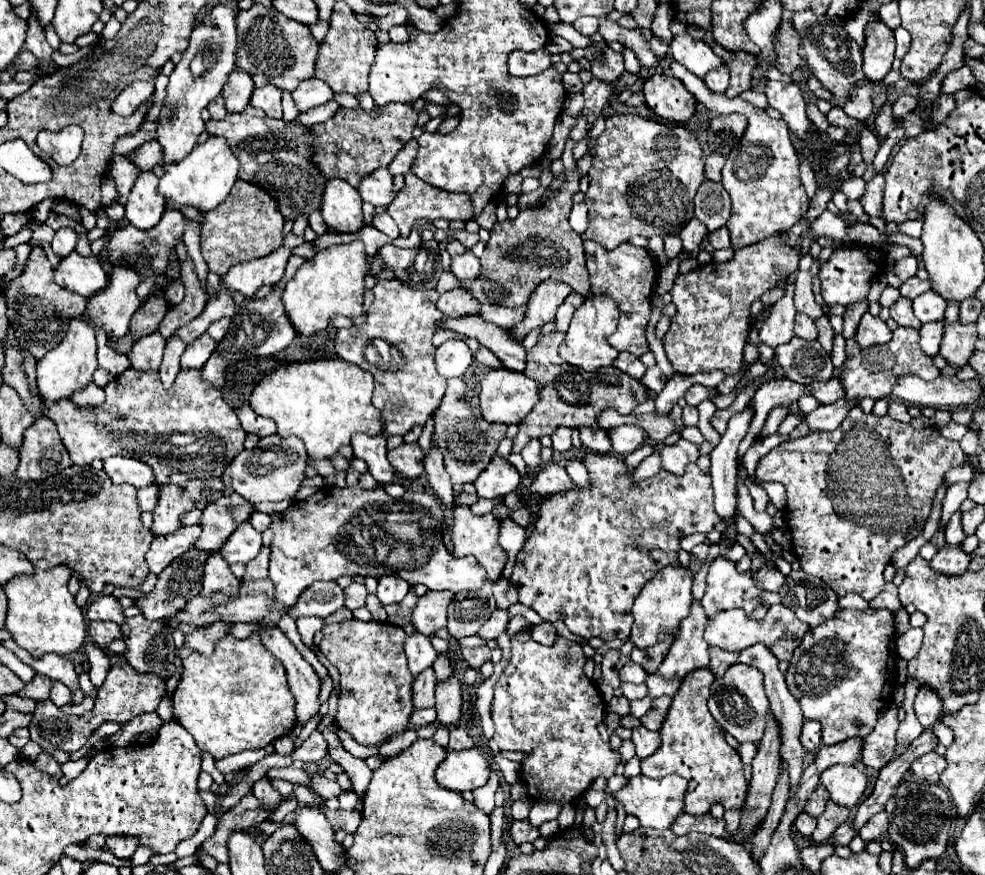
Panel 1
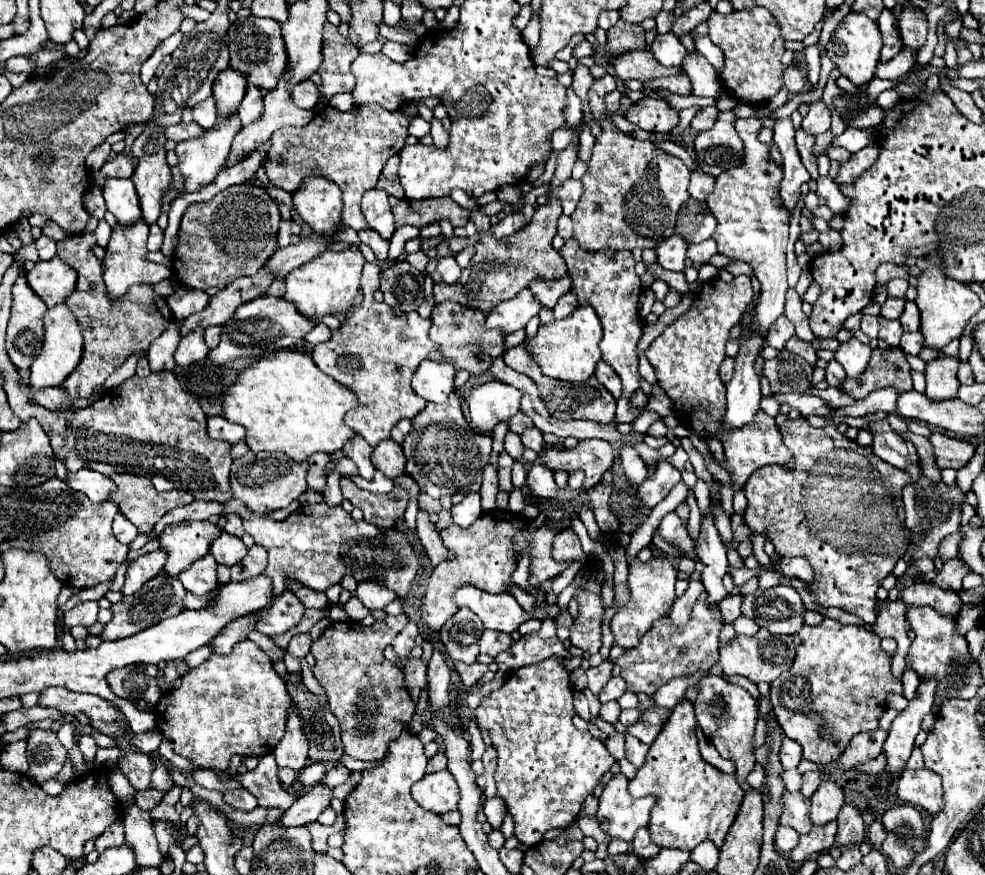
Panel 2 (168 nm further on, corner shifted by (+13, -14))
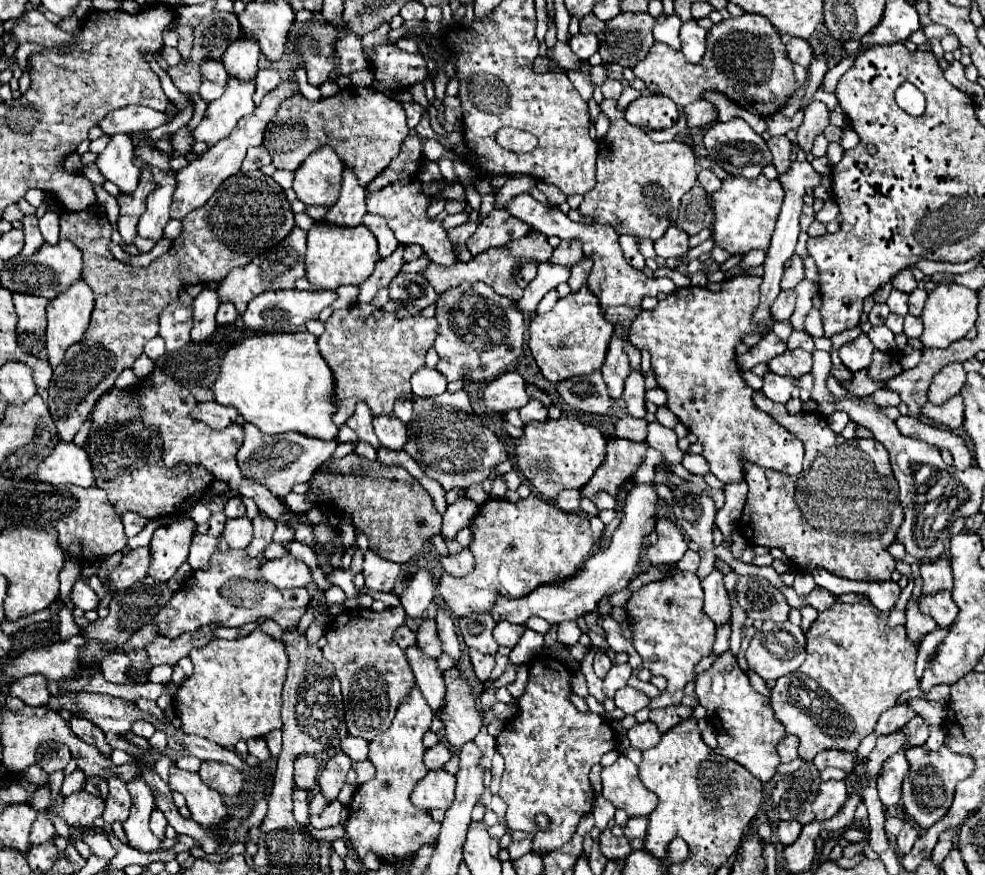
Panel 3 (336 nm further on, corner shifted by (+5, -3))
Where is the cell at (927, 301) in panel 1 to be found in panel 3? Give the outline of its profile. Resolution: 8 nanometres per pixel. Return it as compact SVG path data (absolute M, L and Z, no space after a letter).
M918 287L910 293L910 313L912 315L920 315L922 309L924 309L924 303L926 303L926 297L928 297L928 291L924 287Z

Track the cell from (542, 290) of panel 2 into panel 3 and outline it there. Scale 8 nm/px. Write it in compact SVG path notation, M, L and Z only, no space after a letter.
M578 239L572 241L562 241L554 253L552 253L552 263L562 263L566 267L572 267L578 259L582 259L582 243Z

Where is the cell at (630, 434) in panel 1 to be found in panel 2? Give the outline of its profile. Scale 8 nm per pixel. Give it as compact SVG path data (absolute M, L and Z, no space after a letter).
M586 440L578 442L578 446L572 450L546 448L544 452L540 452L538 460L554 472L560 468L564 468L566 472L584 470L584 488L592 488L602 480L602 474L612 468L616 452L606 440Z

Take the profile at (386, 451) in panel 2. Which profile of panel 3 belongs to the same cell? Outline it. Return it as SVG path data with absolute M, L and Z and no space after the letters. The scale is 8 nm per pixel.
M394 413L376 415L374 417L374 433L376 433L380 445L390 447L394 451L400 451L408 439L406 425Z

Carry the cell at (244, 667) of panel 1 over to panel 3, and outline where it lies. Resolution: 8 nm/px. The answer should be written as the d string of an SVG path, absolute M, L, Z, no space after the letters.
M262 629L252 631L248 637L242 639L210 639L210 643L202 649L192 649L190 655L194 673L188 677L176 697L174 697L174 711L176 717L182 721L182 731L206 737L226 749L234 747L238 741L248 741L250 737L264 737L274 729L282 729L282 687L286 681L288 657L284 645L274 637L266 635Z

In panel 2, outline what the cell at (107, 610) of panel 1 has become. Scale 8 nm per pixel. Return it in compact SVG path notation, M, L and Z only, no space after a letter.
M82 602L78 606L74 606L72 610L64 612L64 624L68 624L68 628L72 626L92 626L98 620L98 602Z

